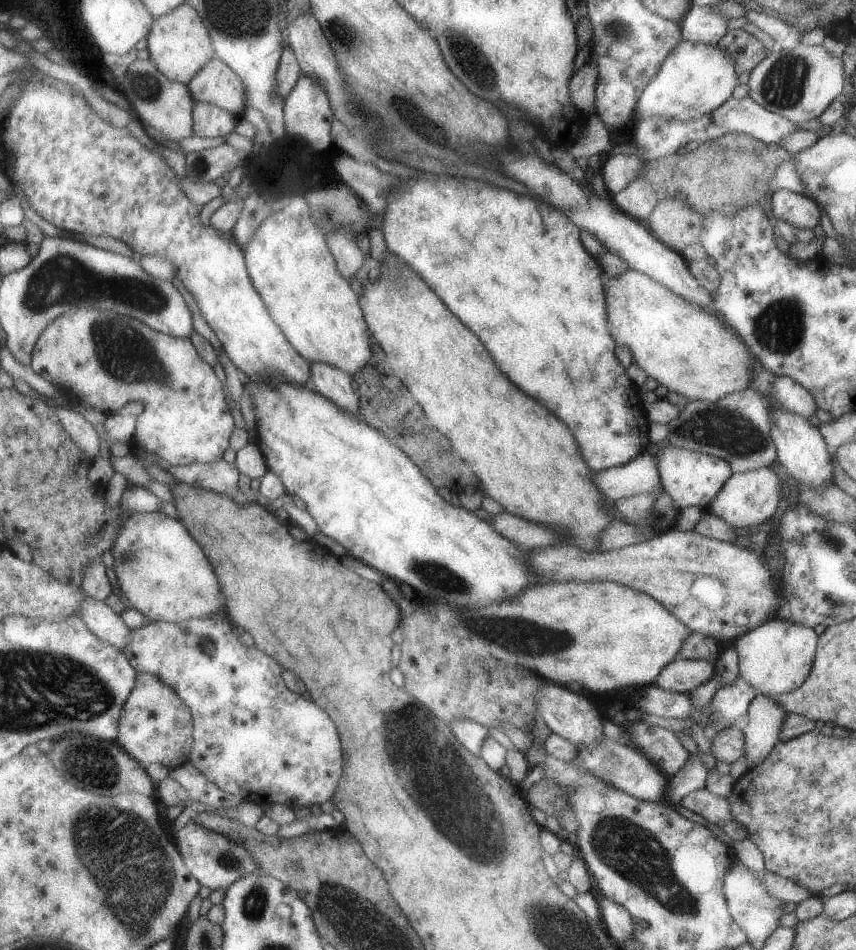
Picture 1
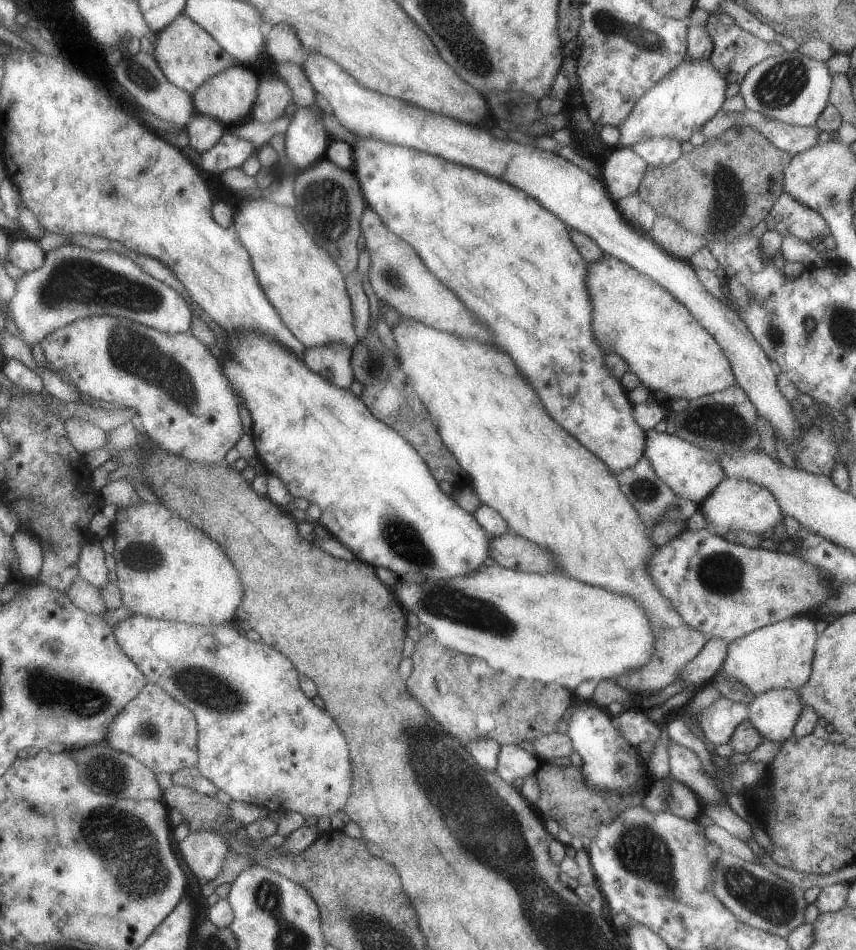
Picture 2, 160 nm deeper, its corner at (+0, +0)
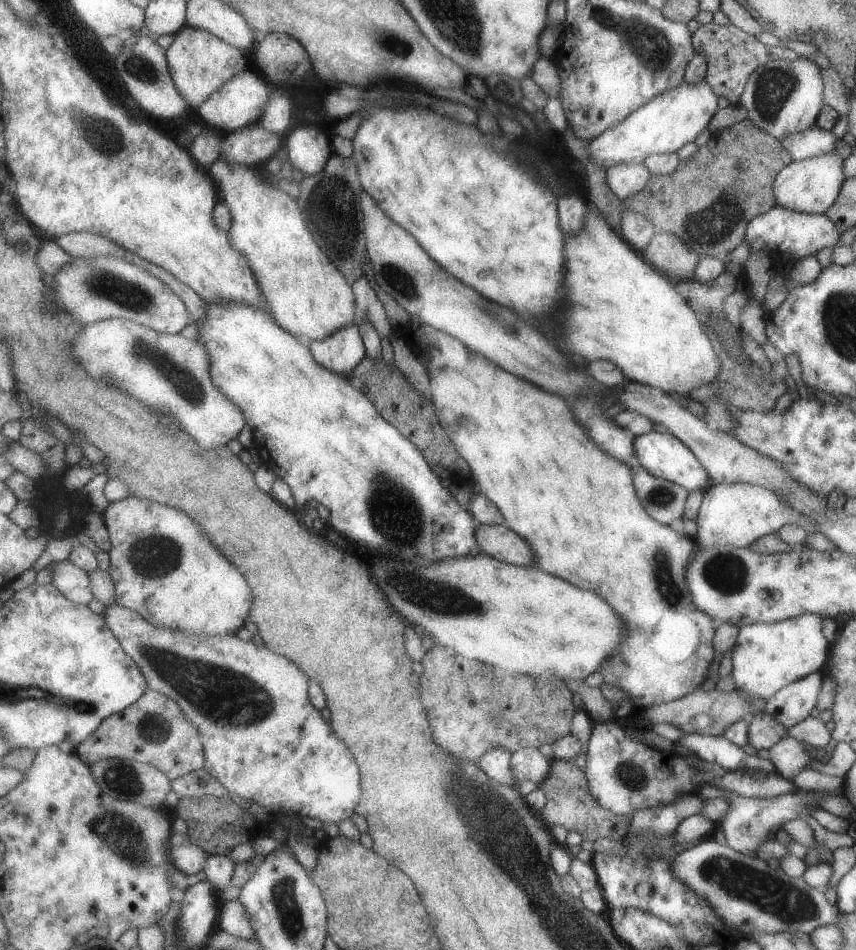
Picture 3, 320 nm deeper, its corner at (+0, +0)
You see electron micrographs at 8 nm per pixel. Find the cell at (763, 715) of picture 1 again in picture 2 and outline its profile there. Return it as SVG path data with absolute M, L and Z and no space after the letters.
M772 689L755 695L747 706L748 720L763 734L763 740L783 743L794 737L793 728L804 705L798 691Z

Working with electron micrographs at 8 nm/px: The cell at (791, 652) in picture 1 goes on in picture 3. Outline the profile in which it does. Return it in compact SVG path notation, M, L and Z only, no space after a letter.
M806 613L794 618L787 618L776 622L752 623L743 626L739 630L735 645L732 647L733 671L731 672L735 680L736 689L752 697L763 699L774 696L781 688L815 673L820 669L825 669L828 662L828 652L831 644L822 633L823 616L816 613Z

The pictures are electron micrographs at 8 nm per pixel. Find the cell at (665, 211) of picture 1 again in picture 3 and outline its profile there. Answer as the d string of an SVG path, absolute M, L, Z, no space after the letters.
M657 232L650 244L647 244L646 250L642 255L646 263L651 264L656 270L664 273L674 283L694 279L695 268L701 259L677 236L667 232Z

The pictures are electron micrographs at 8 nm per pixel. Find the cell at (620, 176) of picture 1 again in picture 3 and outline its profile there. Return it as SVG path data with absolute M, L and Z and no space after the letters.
M620 163L610 167L606 172L610 190L621 200L627 196L638 194L652 176L645 164Z

